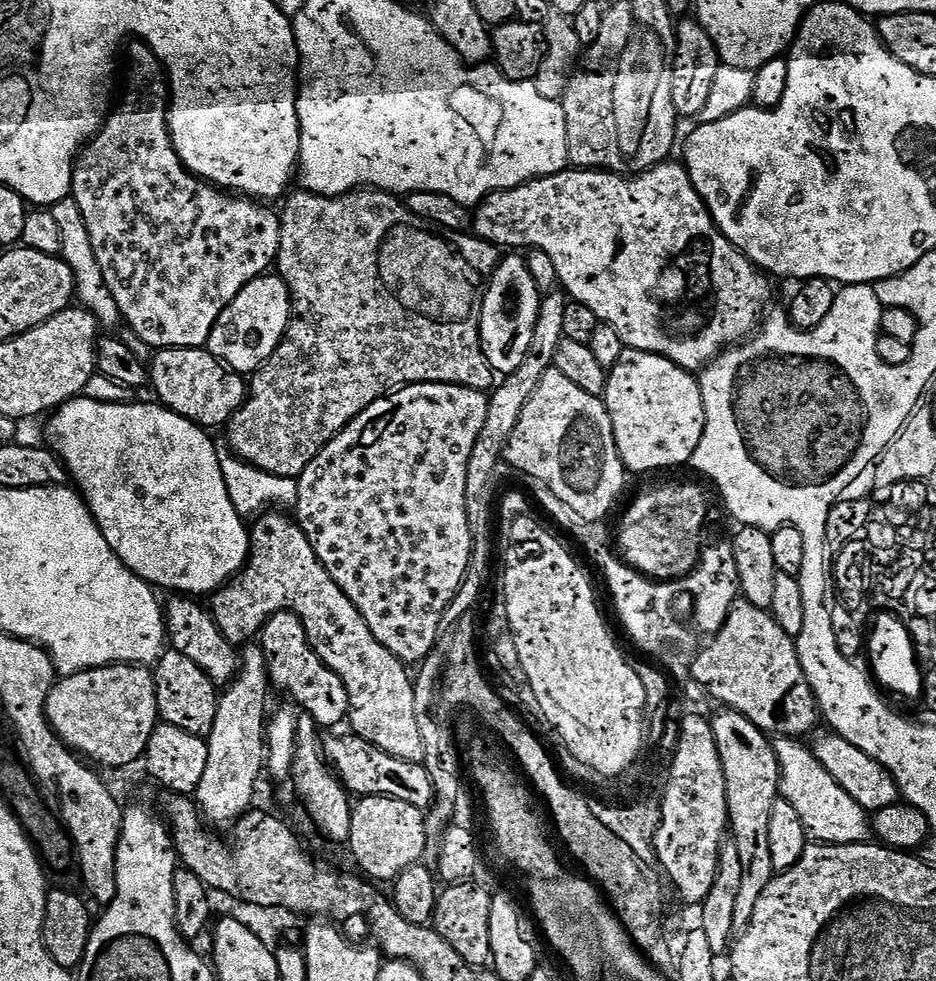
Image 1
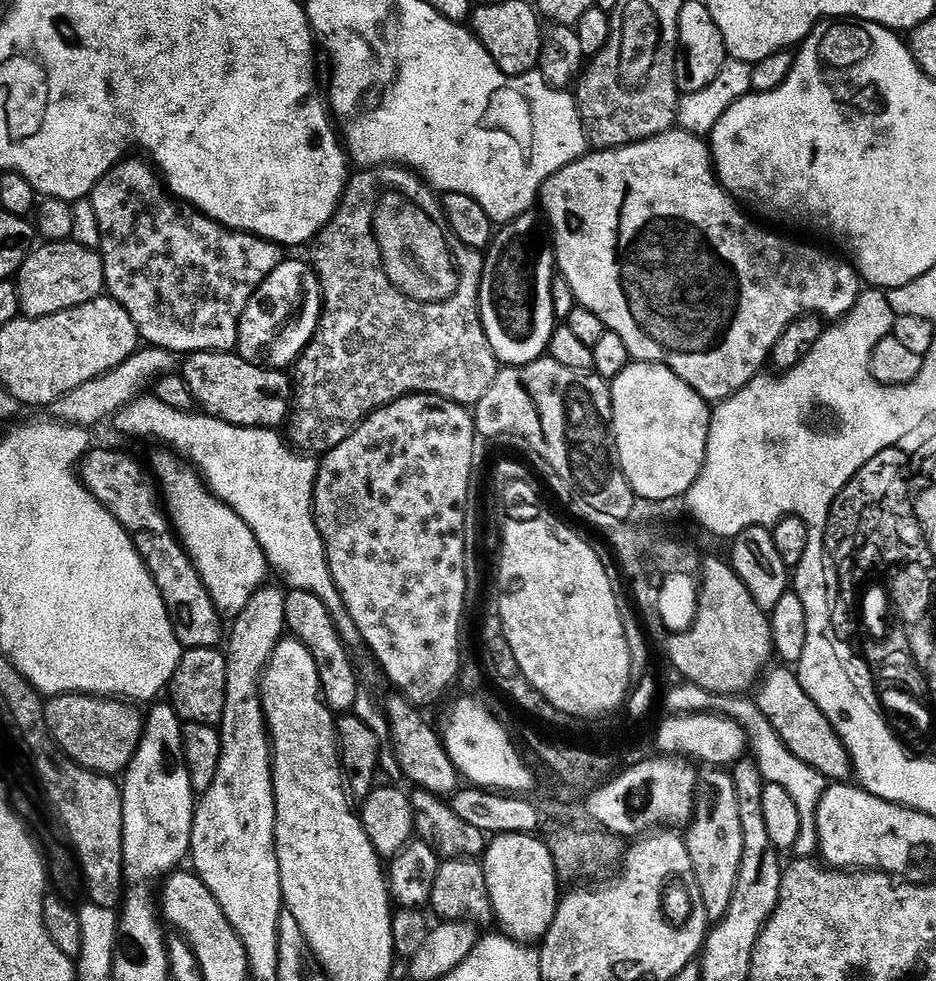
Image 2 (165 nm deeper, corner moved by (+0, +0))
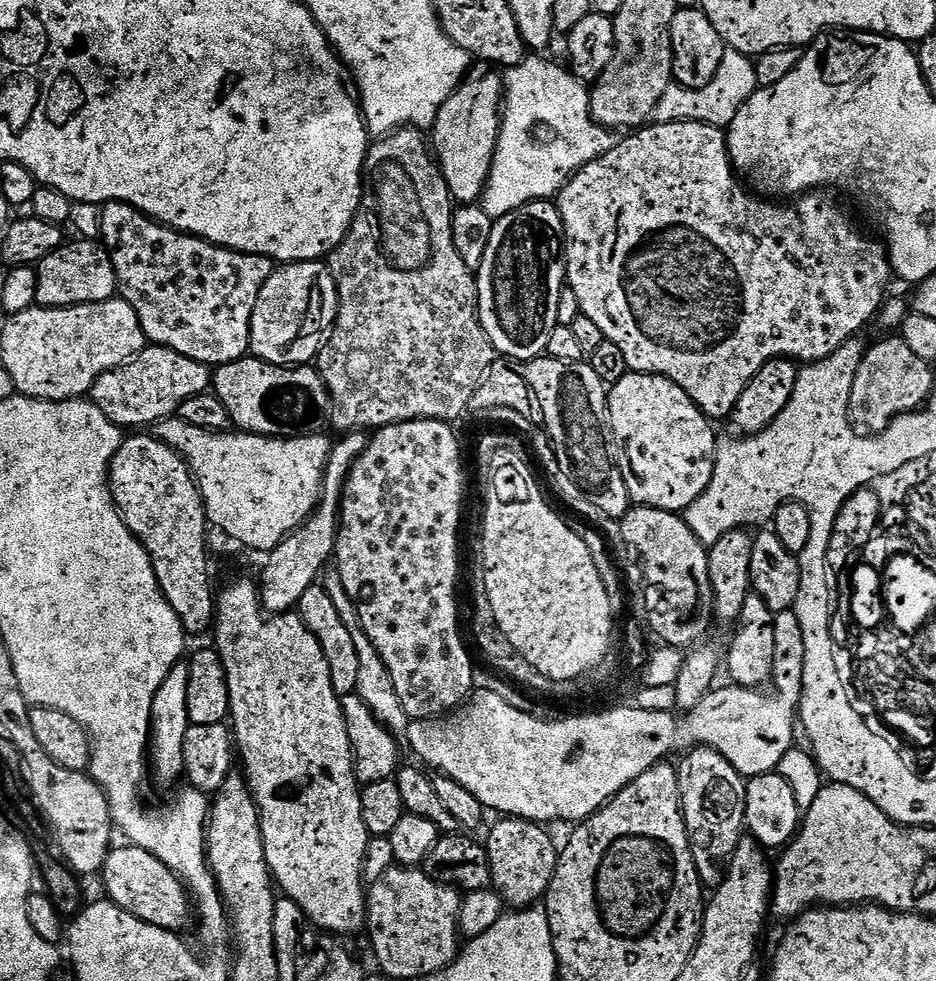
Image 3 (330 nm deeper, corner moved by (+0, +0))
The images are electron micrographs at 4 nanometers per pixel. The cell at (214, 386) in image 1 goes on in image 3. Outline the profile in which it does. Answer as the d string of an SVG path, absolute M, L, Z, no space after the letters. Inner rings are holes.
M255 358L235 360L212 372L210 388L226 406L233 425L255 436L318 436L330 424L332 399L319 371L312 366L267 364Z

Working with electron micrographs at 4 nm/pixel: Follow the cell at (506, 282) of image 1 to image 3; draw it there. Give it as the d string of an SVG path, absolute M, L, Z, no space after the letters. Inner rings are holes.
M532 200L493 223L486 258L482 258L482 266L475 273L476 301L480 307L482 330L486 330L492 347L501 357L535 360L547 353L550 334L554 334L558 324L558 302L564 293L567 275L564 223L559 207L552 200Z

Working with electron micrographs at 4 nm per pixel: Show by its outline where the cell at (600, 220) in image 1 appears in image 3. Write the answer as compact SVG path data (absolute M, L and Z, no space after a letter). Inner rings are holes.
M670 122L669 124L649 123L621 139L602 158L594 158L582 170L568 177L566 186L560 191L558 207L564 223L566 241L567 287L574 290L581 313L598 325L605 340L614 342L626 358L633 372L646 372L649 376L667 376L704 411L713 422L731 417L742 390L766 366L768 360L791 358L797 362L824 360L834 350L853 338L876 319L876 313L884 305L889 295L888 283L894 280L892 264L888 260L888 249L879 239L871 240L863 236L852 225L852 220L831 200L831 195L817 190L801 195L797 208L783 208L783 203L773 202L759 195L747 196L742 189L736 188L737 173L732 167L728 154L728 138L725 129L702 122Z

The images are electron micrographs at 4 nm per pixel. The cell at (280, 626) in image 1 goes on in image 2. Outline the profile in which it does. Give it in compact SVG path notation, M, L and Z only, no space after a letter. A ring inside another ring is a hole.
M291 589L284 597L284 626L295 640L302 642L302 646L310 650L310 658L314 658L314 666L318 666L320 695L323 696L325 704L333 713L351 713L355 709L362 684L356 681L356 668L348 657L349 649L340 637L336 623L330 618L330 610L322 606L322 598L306 590Z

